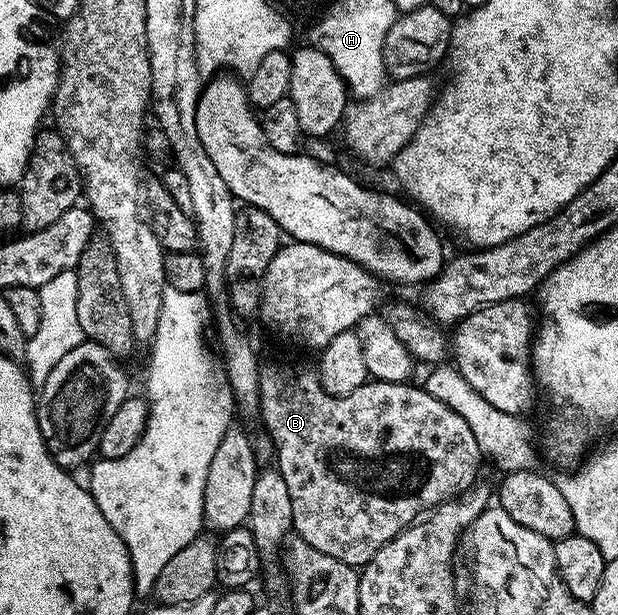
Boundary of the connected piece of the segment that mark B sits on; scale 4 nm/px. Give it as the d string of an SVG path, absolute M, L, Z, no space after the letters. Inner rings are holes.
M267 362L259 365L259 411L257 413L258 419L263 419L263 424L267 427L267 432L271 435L271 440L275 443L275 456L279 459L277 469L281 478L285 480L286 486L289 490L289 499L292 502L292 522L294 524L294 535L301 537L303 541L309 546L313 546L313 550L321 550L321 554L329 554L329 558L337 558L341 562L350 564L352 566L362 566L371 561L371 556L381 546L385 546L385 542L389 542L398 532L403 528L408 528L422 512L426 512L428 508L437 506L443 500L450 500L453 496L458 496L459 493L464 492L472 484L480 479L479 476L479 460L481 461L481 453L477 446L477 438L473 438L473 430L469 430L469 426L465 423L465 418L461 418L461 414L457 414L453 410L449 410L449 406L445 406L445 402L437 402L437 398L433 398L433 394L427 392L426 387L419 386L414 388L414 383L408 382L405 384L398 384L397 382L385 382L384 380L376 380L374 378L368 379L367 383L362 384L357 390L353 390L344 396L331 396L327 393L325 388L319 384L319 378L314 367L302 368L299 364L267 364Z

